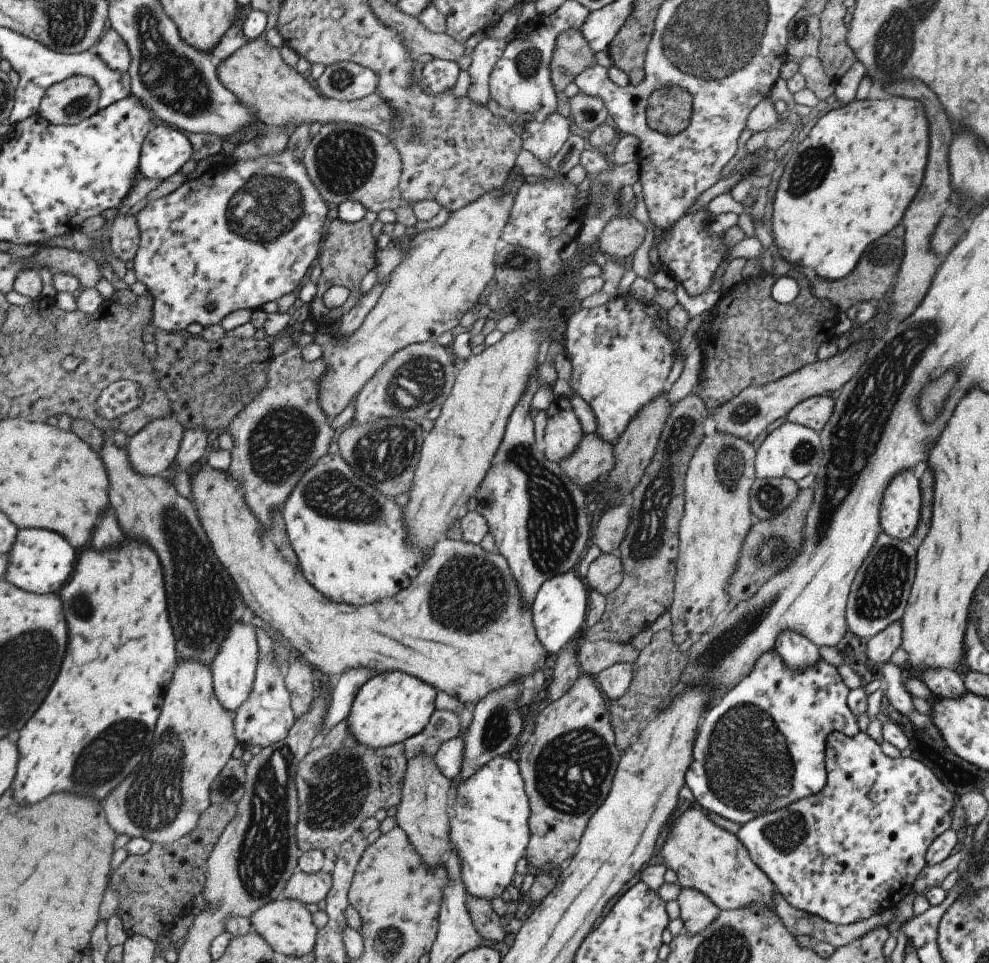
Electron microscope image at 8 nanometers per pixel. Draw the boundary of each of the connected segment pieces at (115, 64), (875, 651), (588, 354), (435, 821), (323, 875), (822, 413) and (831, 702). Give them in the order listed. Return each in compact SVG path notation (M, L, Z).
M110 27L104 30L104 34L99 38L93 47L99 60L115 72L128 72L130 55L125 42Z
M897 620L885 630L881 630L879 634L869 638L865 651L867 662L873 665L887 663L891 654L900 646L900 635L900 620Z
M622 294L591 309L577 304L565 324L563 347L571 369L570 389L577 392L577 396L591 408L597 426L595 436L599 436L603 442L614 444L631 418L635 418L635 414L647 402L655 400L668 386L666 378L674 362L673 347L667 336L655 328L653 318L649 318L643 308L645 303Z
M417 753L406 760L400 784L400 801L396 804L393 817L396 826L407 835L419 853L423 865L427 865L431 870L437 865L442 866L451 850L448 840L447 798L451 792L449 789L452 788L452 782L439 772L433 758L425 753Z
M296 870L285 883L283 896L298 900L300 903L316 904L323 900L329 887L332 876L327 872L306 873Z
M827 396L812 397L799 402L787 415L787 421L811 428L819 433L831 415L834 402Z
M767 650L763 652L757 660L755 660L755 666L751 666L751 672L741 678L735 686L732 686L719 700L715 700L715 706L711 706L711 710L707 714L703 714L700 719L700 724L696 729L696 736L692 743L692 759L685 772L685 784L687 788L691 790L691 796L694 798L699 806L705 808L705 810L725 818L725 820L731 820L735 822L737 826L743 826L753 820L753 818L759 818L769 814L769 812L775 812L775 810L781 810L781 808L787 808L787 804L795 802L795 800L801 800L801 798L807 798L811 794L817 794L826 782L826 773L824 768L824 753L825 753L825 740L831 732L841 732L844 736L851 737L858 734L860 731L857 727L856 717L847 709L846 697L848 689L843 685L836 668L829 666L827 662L821 659L821 662L815 662L815 666L807 666L803 672L791 672L787 670L787 666L783 664L783 660L779 658L779 654L773 650Z

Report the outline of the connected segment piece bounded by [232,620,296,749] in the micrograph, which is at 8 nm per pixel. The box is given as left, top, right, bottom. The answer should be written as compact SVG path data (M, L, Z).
M257 620L254 621L254 629L258 644L258 659L253 682L247 698L232 713L234 737L244 749L249 749L251 746L259 746L262 749L282 741L296 719L290 709L290 694L284 685L284 669L278 667L274 657L272 645L274 642L263 629L258 628Z

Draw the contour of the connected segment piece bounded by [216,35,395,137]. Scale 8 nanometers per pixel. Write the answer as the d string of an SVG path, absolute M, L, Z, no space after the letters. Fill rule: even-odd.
M259 36L251 42L244 43L216 66L216 75L225 90L229 90L239 104L255 112L257 122L269 128L283 128L290 125L293 128L301 124L309 126L318 122L325 124L354 124L376 130L386 137L393 126L393 110L387 102L381 100L374 92L355 101L341 101L321 95L307 75L301 75L295 69L289 68L280 58L278 48L270 46L265 36Z

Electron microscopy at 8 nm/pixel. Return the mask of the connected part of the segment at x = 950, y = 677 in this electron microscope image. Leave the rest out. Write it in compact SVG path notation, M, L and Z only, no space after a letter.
M937 668L935 672L925 670L923 674L917 673L915 676L939 698L959 698L967 691L963 686L961 673L956 670Z

